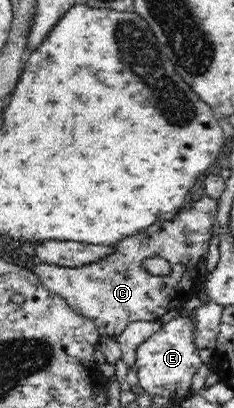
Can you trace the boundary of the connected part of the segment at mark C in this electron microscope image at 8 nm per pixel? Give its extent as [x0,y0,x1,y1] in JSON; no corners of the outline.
[33,196,218,336]

